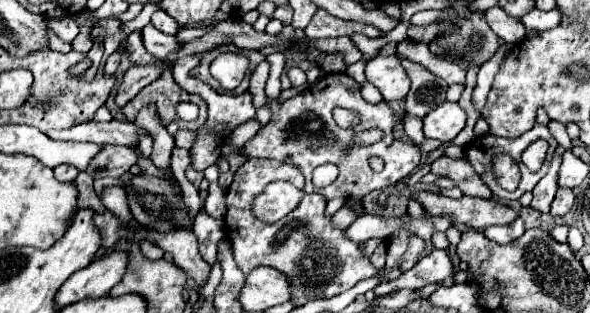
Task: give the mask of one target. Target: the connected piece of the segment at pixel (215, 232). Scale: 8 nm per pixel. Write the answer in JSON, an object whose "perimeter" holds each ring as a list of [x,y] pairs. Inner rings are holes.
{"perimeter":[[[200,212],[196,216],[196,220],[194,220],[194,234],[198,238],[200,256],[210,266],[214,266],[214,262],[216,262],[216,244],[224,236],[224,222],[222,220],[214,220],[206,212]]]}

